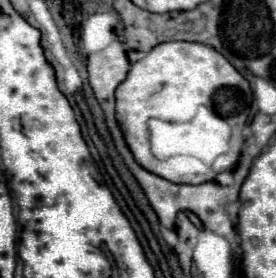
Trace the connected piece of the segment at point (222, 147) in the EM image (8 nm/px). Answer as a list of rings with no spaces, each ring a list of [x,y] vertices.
[[[164,42],[148,53],[129,52],[128,58],[131,63],[128,78],[116,88],[116,118],[124,132],[124,140],[134,154],[134,160],[148,172],[176,184],[202,184],[214,180],[214,176],[220,172],[233,170],[241,155],[244,126],[238,128],[238,124],[232,124],[230,116],[222,117],[219,114],[226,106],[234,106],[236,110],[242,108],[244,114],[248,114],[252,92],[250,84],[240,76],[240,72],[220,52],[196,42]]]

